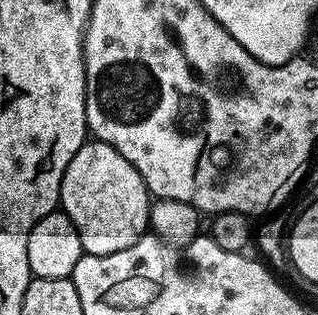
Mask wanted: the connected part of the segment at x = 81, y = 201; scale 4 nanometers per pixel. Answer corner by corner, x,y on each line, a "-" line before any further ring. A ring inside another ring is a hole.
96,139
86,140
67,163
61,184
60,208
75,223
81,248
91,255
111,255
131,247
150,228
151,194
137,168
114,145

